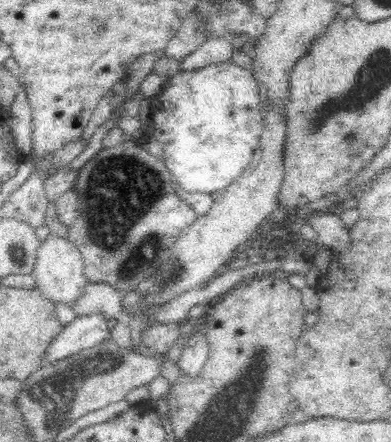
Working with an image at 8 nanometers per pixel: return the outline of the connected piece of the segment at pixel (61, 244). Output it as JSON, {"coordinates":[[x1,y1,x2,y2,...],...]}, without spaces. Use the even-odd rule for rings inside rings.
{"coordinates":[[49,233,36,252,36,263,33,277,35,288,42,292,43,298,53,301,54,304,63,302,69,307,82,295,88,280,84,275,84,260,80,250,69,241]]}

